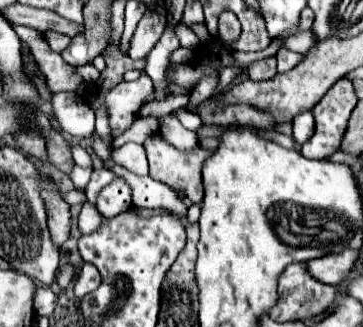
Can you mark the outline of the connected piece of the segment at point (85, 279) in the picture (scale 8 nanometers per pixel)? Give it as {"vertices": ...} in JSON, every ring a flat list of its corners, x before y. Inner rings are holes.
{"vertices":[[82,262,78,272,76,272,76,278,74,278,74,294,78,298,86,296,88,292,96,290,100,286,100,274,98,270,90,264,90,262]]}

